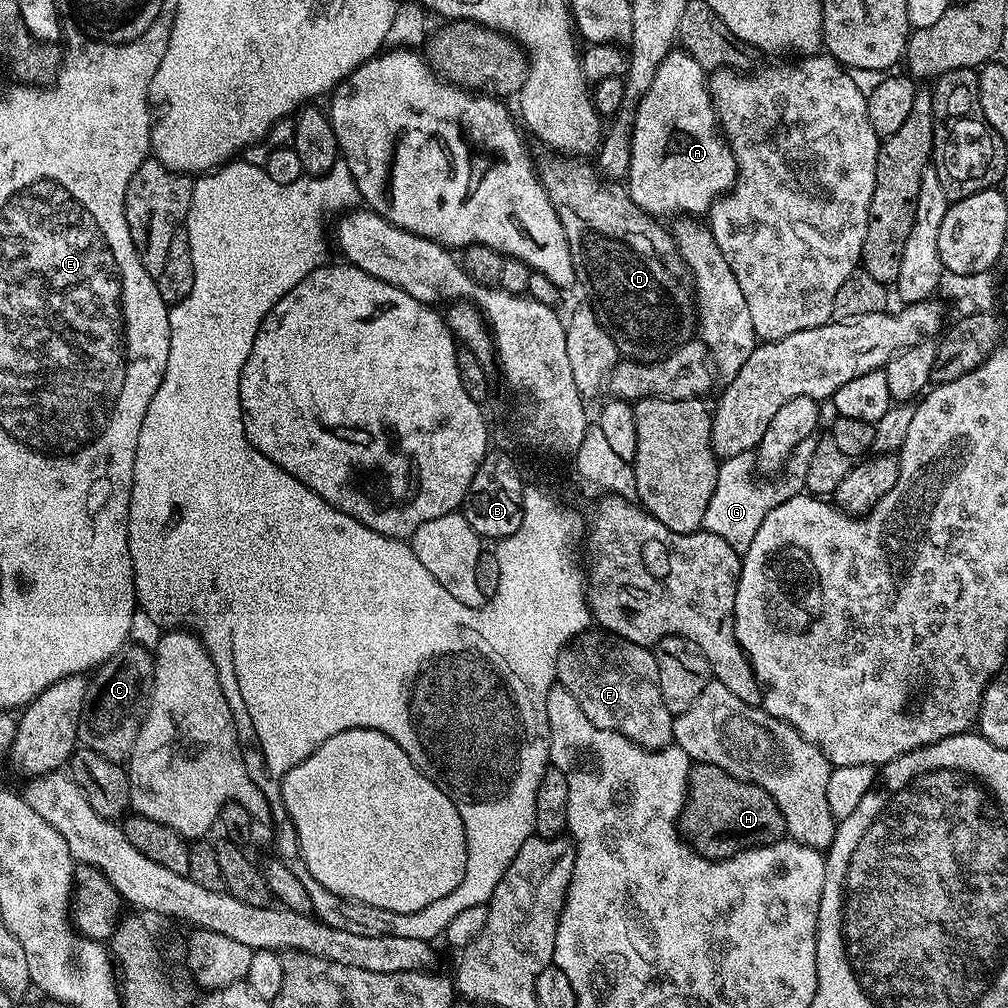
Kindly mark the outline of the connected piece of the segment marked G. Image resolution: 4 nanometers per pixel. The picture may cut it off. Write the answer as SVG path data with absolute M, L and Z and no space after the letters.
M810 435L795 447L791 452L791 458L785 464L781 476L777 482L777 490L754 484L753 472L756 472L756 457L753 451L743 452L734 458L723 460L717 467L714 493L711 494L710 502L706 508L706 518L703 529L723 538L732 548L743 550L748 548L754 540L762 519L776 505L788 500L792 496L799 495L804 489L806 473L809 470L811 456L815 453L815 447L819 437Z

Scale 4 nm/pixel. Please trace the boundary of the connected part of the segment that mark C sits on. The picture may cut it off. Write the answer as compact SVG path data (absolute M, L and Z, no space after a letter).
M129 642L117 650L107 662L95 669L94 675L96 677L91 677L88 685L88 693L84 699L78 730L76 731L76 739L83 747L94 750L98 754L117 762L127 761L128 757L132 755L138 738L138 730L142 726L144 716L148 713L148 700L152 697L153 659L153 653L149 649L147 652L142 645Z

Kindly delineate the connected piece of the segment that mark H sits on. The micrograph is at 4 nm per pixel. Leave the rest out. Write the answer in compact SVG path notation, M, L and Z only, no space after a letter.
M697 763L688 775L688 799L680 811L678 827L684 839L709 860L724 860L747 848L777 844L788 831L778 802L762 786L734 778L713 764Z

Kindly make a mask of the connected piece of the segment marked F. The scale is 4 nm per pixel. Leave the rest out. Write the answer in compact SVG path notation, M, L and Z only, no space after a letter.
M603 630L579 633L561 648L556 659L559 687L570 690L594 726L630 738L643 748L666 748L673 743L674 714L662 702L658 686L658 662L651 647L635 644Z

